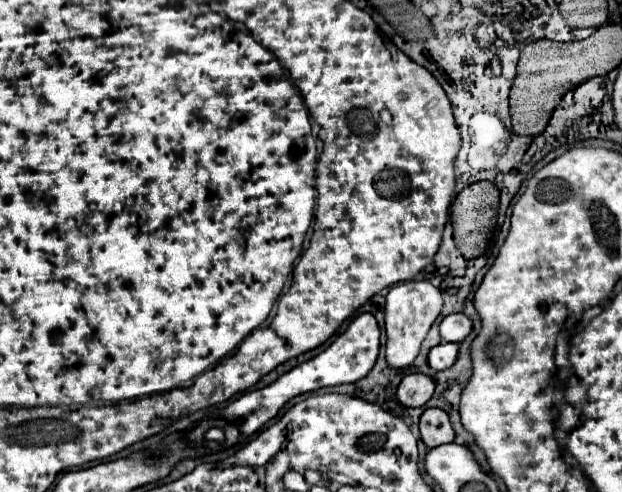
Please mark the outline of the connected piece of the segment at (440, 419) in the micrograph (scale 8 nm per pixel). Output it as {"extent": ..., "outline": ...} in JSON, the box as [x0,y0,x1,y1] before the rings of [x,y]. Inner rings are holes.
{"extent":[420,408,454,448],"outline":[[[428,408],[420,416],[420,436],[428,448],[436,448],[440,444],[452,442],[454,430],[448,420],[448,414],[440,408]]]}

